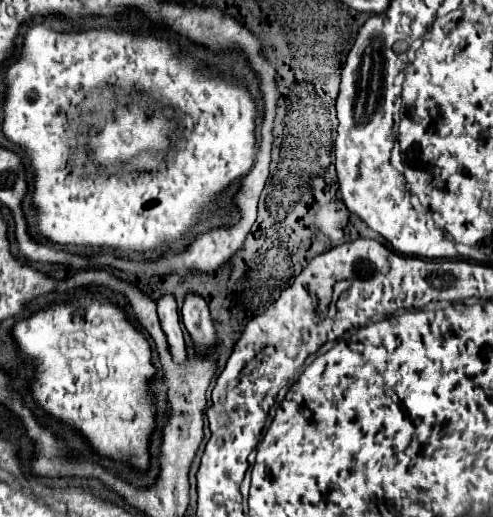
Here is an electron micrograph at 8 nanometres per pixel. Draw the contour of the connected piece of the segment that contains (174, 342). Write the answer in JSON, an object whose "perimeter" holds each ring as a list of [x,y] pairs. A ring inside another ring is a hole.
{"perimeter":[[[162,294],[156,300],[156,304],[158,304],[158,316],[162,322],[162,330],[166,332],[174,360],[182,362],[186,358],[186,344],[184,344],[184,336],[180,330],[180,314],[178,314],[176,298],[174,294]]]}

